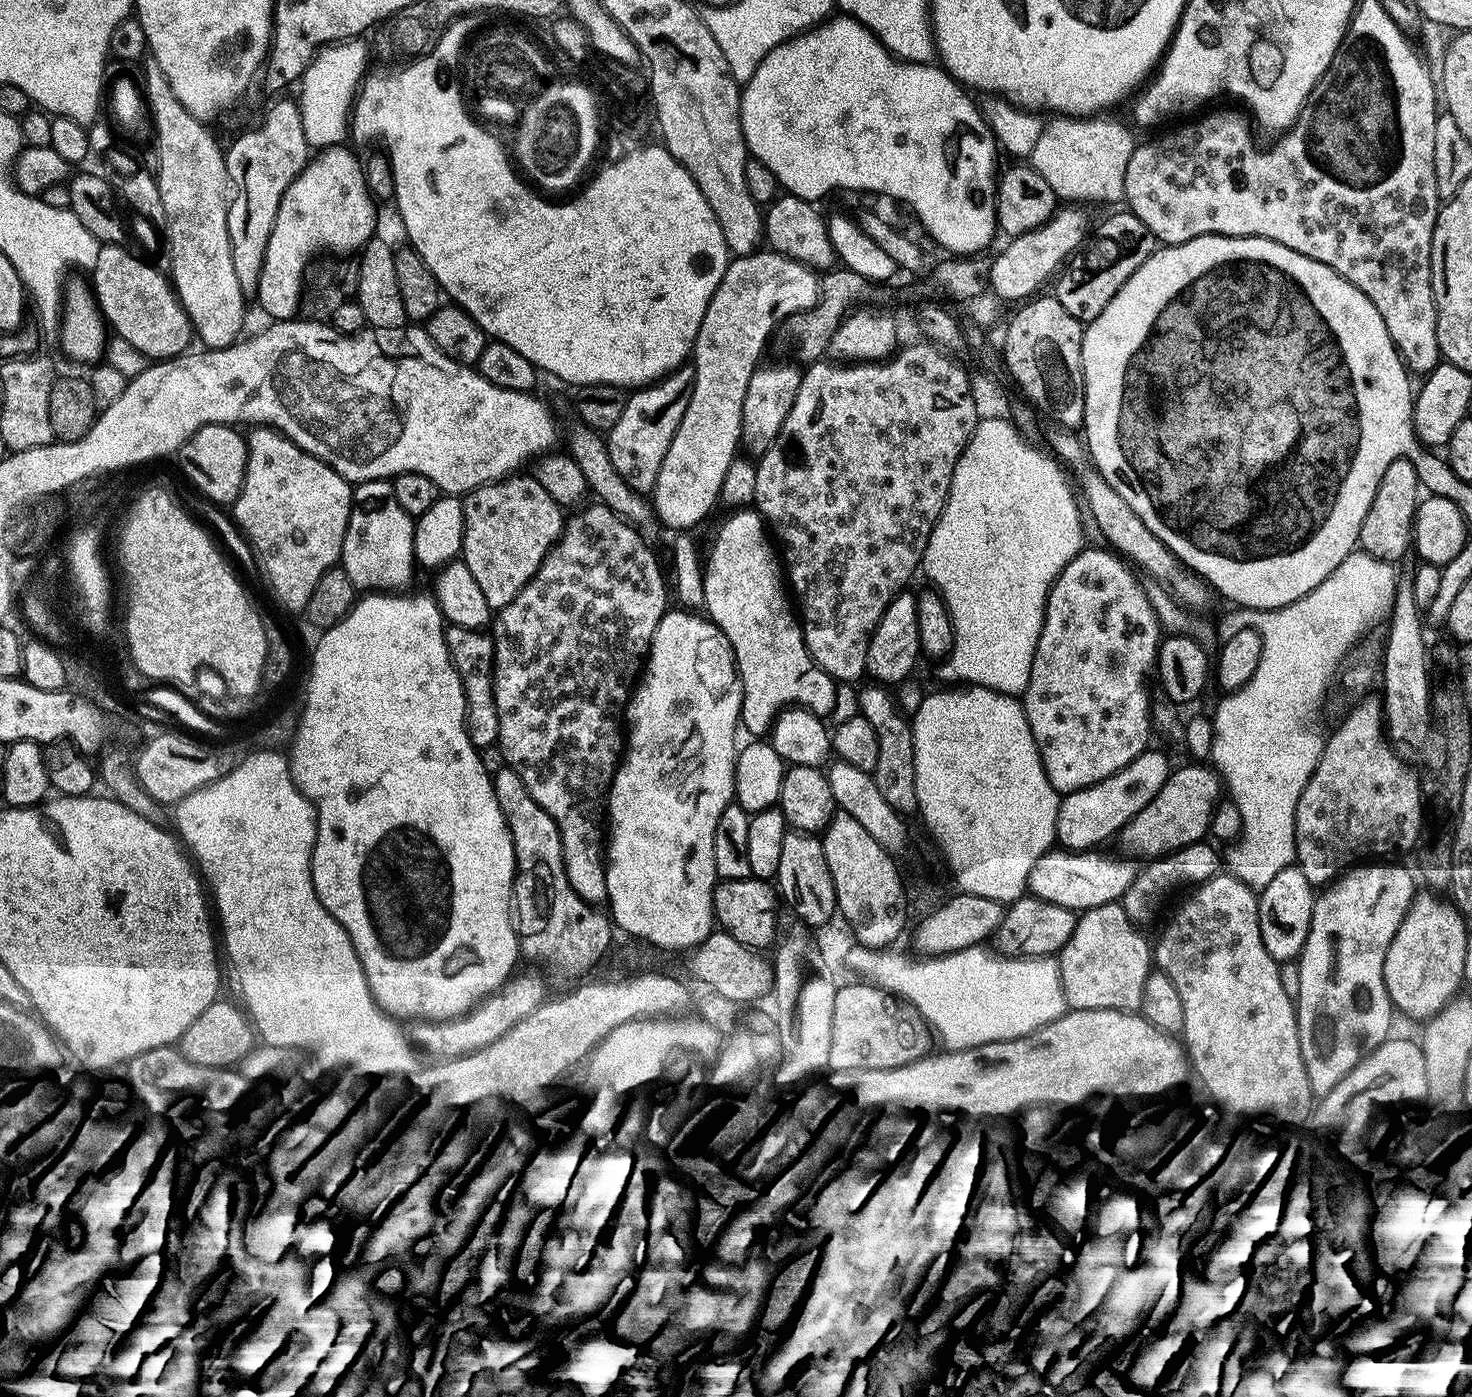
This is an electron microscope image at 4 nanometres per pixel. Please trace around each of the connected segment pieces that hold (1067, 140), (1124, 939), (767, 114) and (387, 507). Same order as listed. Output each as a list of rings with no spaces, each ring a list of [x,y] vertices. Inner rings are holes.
[[[1056,116],[1044,124],[1030,165],[1046,179],[1058,197],[1104,198],[1110,206],[1123,203],[1127,167],[1136,153],[1138,140],[1128,127],[1108,118]]]
[[[1123,904],[1091,909],[1084,918],[1080,929],[1073,934],[1072,941],[1069,944],[1067,941],[1062,956],[1062,972],[1066,977],[1066,991],[1071,1003],[1084,1004],[1083,1011],[1088,1014],[1113,1014],[1132,1019],[1143,1017],[1149,990],[1157,977],[1156,967],[1152,964],[1149,933],[1130,919]]]
[[[843,14],[829,18],[811,32],[803,32],[782,46],[775,48],[758,66],[754,78],[743,85],[740,98],[740,121],[744,137],[748,143],[749,153],[761,160],[778,178],[781,189],[785,193],[795,194],[801,198],[813,198],[819,192],[828,192],[831,188],[845,188],[848,192],[893,192],[896,196],[909,196],[926,215],[932,224],[948,240],[956,244],[972,244],[988,228],[988,208],[972,192],[997,191],[998,171],[1002,149],[991,126],[985,120],[981,105],[975,104],[969,93],[957,81],[948,75],[943,67],[932,64],[909,64],[899,60],[888,51],[888,47],[869,28]]]
[[[371,480],[355,485],[354,505],[350,514],[349,529],[346,530],[342,567],[349,575],[350,582],[364,594],[400,594],[412,584],[418,573],[416,562],[417,521],[396,501],[396,485],[392,480]]]

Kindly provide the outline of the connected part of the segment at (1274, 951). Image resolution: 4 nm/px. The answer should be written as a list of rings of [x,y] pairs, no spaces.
[[[1299,874],[1284,875],[1264,892],[1264,941],[1270,958],[1279,968],[1303,964],[1314,930],[1317,895],[1317,889]]]

